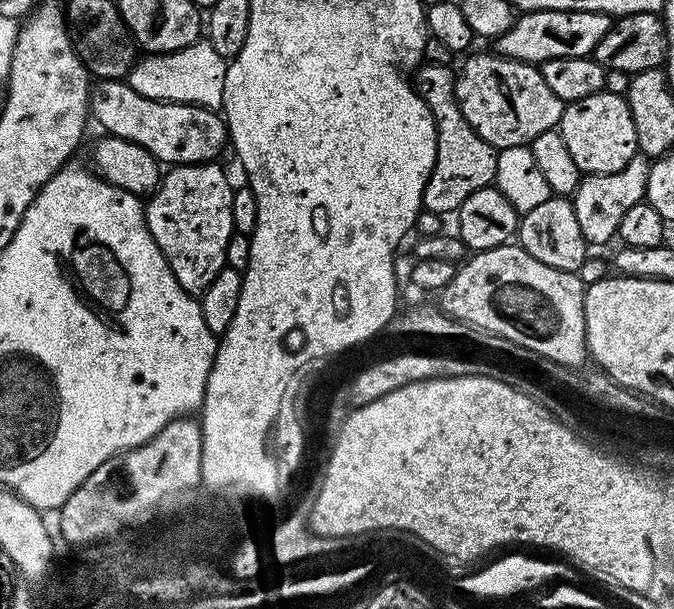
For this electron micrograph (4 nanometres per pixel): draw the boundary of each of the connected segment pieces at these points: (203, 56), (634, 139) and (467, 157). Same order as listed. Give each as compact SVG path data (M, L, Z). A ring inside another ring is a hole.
M201 42L194 46L186 46L186 50L148 54L143 58L137 59L129 70L126 81L134 91L148 99L163 100L166 103L197 104L200 107L220 110L224 106L222 89L226 87L228 65L229 61L224 60L222 54L218 54L218 50L214 50L214 46Z
M611 90L595 92L590 94L590 98L578 98L572 104L565 104L558 131L562 134L562 142L566 142L570 149L574 166L578 166L582 174L614 174L614 170L622 170L622 166L626 166L626 162L638 154L638 134L634 134L634 118L630 118L630 106L621 93L619 96Z
M421 63L414 72L414 87L436 119L436 157L434 158L434 170L426 182L424 208L429 212L454 214L460 209L462 202L466 202L466 198L470 198L470 194L474 194L474 190L489 187L495 181L498 152L485 140L478 138L474 126L470 126L470 122L466 122L456 101L456 72L449 65Z

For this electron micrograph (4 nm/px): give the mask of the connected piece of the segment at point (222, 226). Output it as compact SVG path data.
M219 163L177 164L163 173L156 191L147 197L144 217L148 223L154 242L158 242L158 250L166 258L174 278L178 278L178 286L197 298L204 295L206 286L218 278L218 274L226 266L226 246L234 231L234 214L232 213L232 193L234 184L219 168Z

